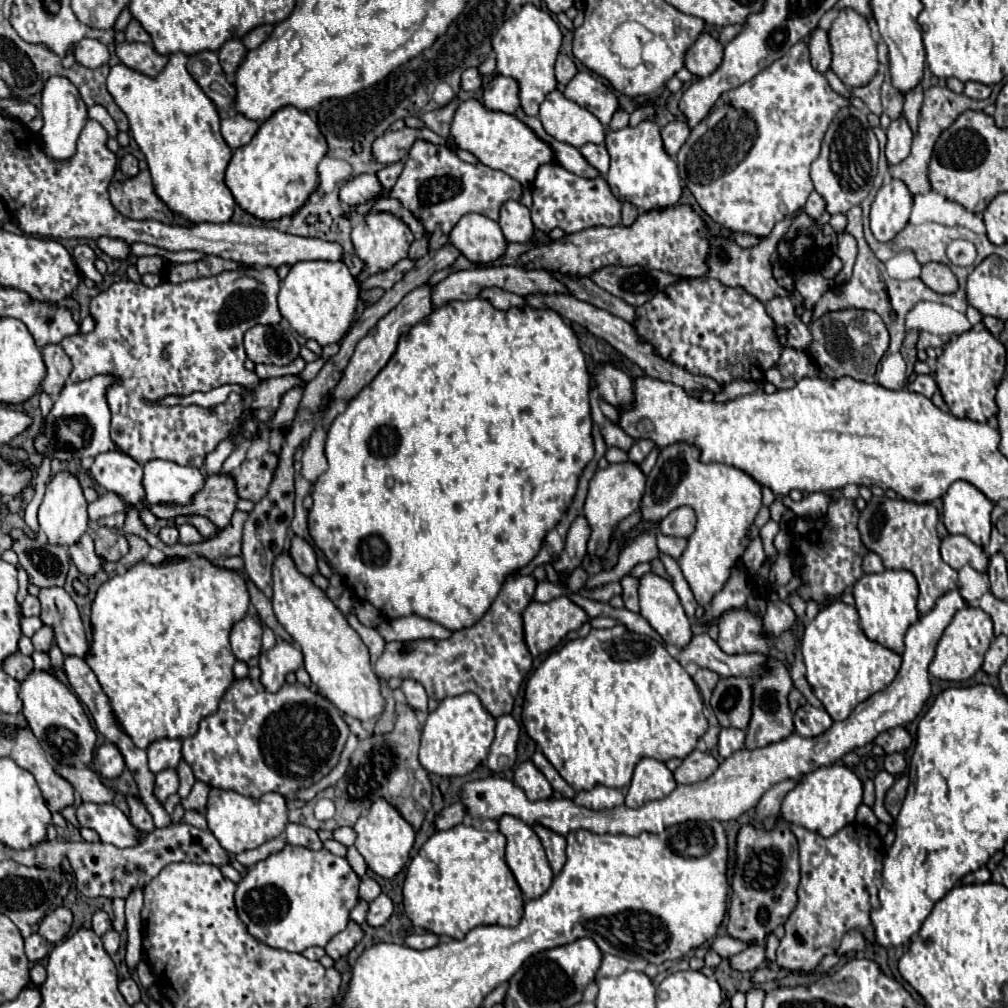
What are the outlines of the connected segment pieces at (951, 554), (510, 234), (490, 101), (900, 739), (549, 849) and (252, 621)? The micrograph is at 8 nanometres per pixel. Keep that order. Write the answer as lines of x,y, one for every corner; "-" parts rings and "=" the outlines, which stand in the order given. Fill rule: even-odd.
948,534
940,544
940,552
944,562
950,564
954,570
972,566
978,572
986,572
988,568
988,556
982,552
980,546
970,542
966,536
=
508,200
500,210
498,220
504,236
508,242
530,242
534,236
534,224
530,220
530,210
520,202
=
494,76
484,88
484,108
514,114
518,108
518,84
506,76
=
898,726
898,728
882,732
874,742
880,744
886,754
894,754
894,752
906,752
908,746
912,744
912,736
908,734
906,728
=
534,828
534,830
536,830
536,834
538,834
538,838
546,850
552,872
558,874
566,862
566,854
564,854
566,840
562,836
558,836
556,832
546,832
546,828
=
250,612
232,626
230,644
232,644
232,652
238,660
248,662
252,656
258,656
260,640
262,640
262,622
256,616
252,616

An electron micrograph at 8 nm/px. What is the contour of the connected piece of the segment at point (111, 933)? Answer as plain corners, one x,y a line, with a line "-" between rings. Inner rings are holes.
112,928
112,930
108,930
108,932
102,936
102,942
104,942
106,952
108,952
110,956
114,956
116,950
118,950
118,946
120,946
120,934

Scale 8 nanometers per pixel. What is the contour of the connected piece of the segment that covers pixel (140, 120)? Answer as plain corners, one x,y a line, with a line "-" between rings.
170,54
166,68
156,78
144,76
124,64
112,66
108,92
130,118
130,130
146,156
156,196
190,224
224,224
232,220
236,206
232,192
224,184
232,150
222,138
214,102
188,74
186,62
186,54

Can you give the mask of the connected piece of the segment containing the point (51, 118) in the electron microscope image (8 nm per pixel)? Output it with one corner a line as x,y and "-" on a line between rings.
50,76
42,88
40,114
44,118
44,128
40,130
40,138
46,148
46,154
54,156
54,160
68,160
74,154
80,130
88,120
88,110
78,94
78,88
66,76

